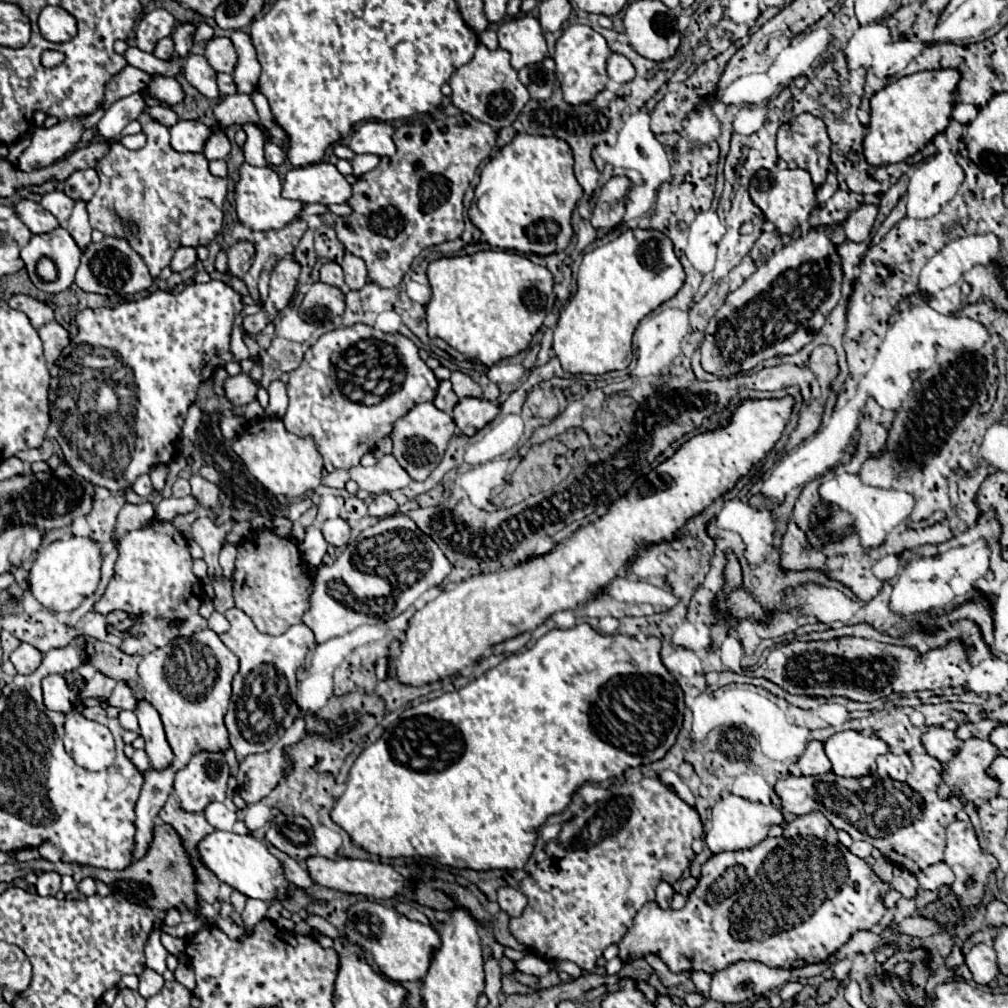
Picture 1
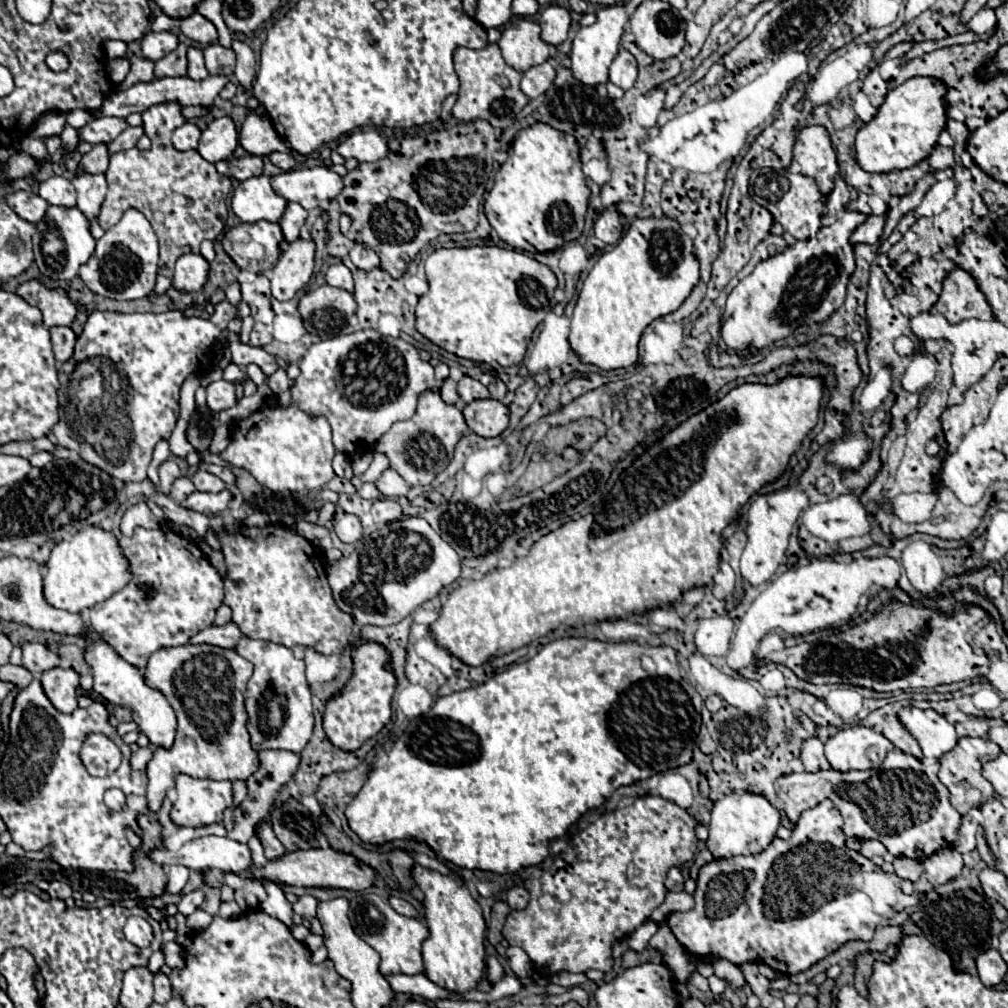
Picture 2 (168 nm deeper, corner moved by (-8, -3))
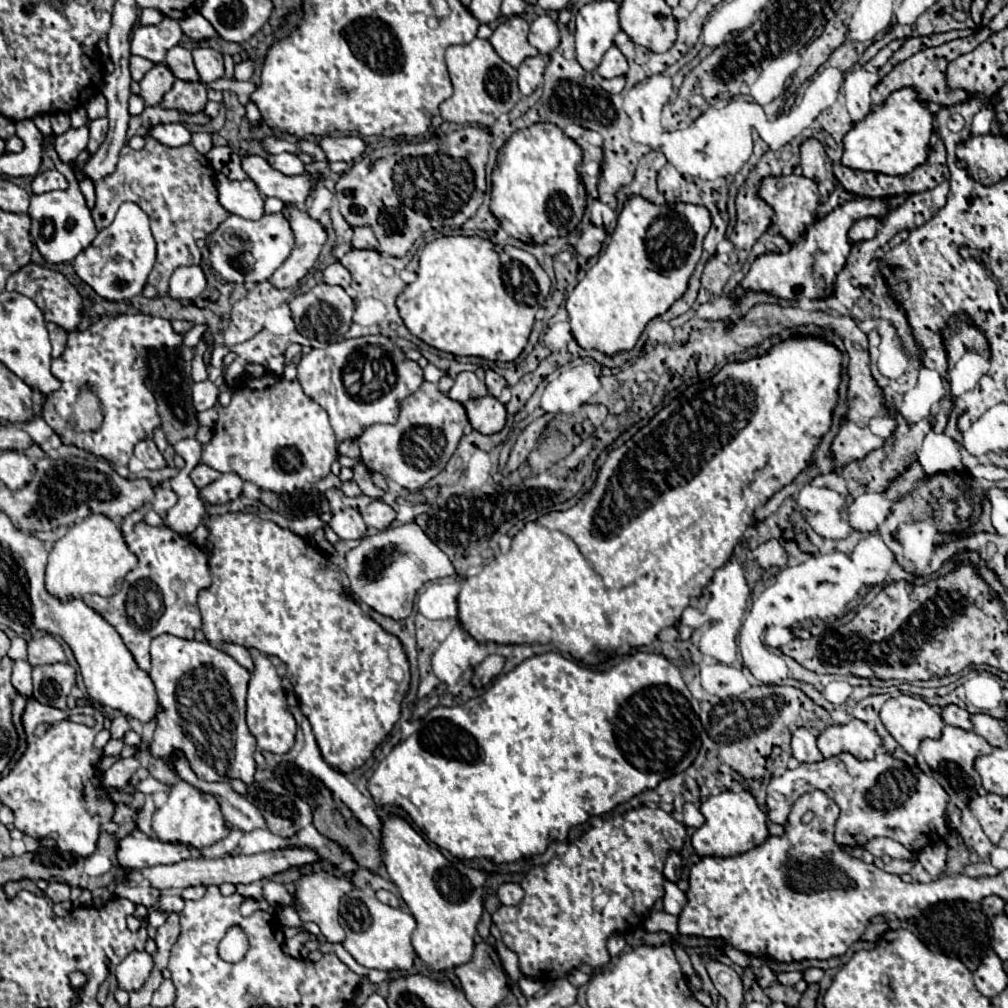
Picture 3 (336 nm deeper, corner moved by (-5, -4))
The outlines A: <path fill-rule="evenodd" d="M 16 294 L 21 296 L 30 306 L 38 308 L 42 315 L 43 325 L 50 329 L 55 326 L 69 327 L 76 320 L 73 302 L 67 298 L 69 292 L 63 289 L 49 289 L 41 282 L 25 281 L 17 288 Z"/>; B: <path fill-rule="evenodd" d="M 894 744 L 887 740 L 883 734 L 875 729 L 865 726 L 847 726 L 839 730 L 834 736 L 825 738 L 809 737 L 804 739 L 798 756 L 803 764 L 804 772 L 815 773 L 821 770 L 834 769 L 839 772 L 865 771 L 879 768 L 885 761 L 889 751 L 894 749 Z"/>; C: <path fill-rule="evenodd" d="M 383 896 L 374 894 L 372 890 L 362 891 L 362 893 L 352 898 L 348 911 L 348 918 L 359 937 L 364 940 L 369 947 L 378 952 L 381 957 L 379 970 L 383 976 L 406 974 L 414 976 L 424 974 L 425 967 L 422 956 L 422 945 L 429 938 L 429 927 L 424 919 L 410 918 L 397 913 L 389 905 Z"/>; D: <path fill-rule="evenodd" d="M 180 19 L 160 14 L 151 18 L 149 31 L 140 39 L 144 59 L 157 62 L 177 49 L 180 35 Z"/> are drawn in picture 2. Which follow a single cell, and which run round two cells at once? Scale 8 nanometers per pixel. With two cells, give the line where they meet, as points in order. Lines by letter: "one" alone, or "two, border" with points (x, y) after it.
A: one
B: two, border (824, 740), (824, 757), (831, 768)
C: one
D: two, border (149, 30), (170, 31), (178, 35)

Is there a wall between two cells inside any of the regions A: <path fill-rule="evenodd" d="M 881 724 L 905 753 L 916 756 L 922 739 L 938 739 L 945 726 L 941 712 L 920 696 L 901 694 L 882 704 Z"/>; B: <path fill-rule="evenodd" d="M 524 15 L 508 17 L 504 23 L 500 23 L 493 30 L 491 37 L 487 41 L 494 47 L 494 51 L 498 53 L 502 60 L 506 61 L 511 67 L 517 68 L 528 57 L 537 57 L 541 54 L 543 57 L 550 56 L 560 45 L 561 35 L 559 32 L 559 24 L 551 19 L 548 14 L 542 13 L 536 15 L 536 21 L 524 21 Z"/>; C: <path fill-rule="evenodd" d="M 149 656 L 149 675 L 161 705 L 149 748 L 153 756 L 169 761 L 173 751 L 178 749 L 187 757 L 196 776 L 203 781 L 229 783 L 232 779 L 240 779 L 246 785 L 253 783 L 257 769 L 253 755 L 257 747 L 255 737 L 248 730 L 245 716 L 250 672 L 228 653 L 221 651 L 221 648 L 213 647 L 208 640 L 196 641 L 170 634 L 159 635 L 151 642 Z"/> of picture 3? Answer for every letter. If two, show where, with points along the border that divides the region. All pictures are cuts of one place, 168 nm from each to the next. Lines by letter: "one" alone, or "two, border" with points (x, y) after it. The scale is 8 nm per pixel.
A: one
B: two, border (530, 21), (526, 37), (539, 53)
C: one

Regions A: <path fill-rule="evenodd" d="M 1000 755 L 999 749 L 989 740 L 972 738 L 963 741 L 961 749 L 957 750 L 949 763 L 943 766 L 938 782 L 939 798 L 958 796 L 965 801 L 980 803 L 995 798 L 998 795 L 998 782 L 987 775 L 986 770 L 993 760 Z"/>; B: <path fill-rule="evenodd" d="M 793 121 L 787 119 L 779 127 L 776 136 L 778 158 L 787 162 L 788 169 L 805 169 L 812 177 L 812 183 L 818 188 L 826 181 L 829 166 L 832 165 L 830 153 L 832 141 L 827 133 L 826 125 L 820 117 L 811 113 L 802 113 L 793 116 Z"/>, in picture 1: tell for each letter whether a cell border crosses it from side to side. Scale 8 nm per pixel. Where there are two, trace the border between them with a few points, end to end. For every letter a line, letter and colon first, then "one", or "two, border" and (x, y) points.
A: one
B: one

